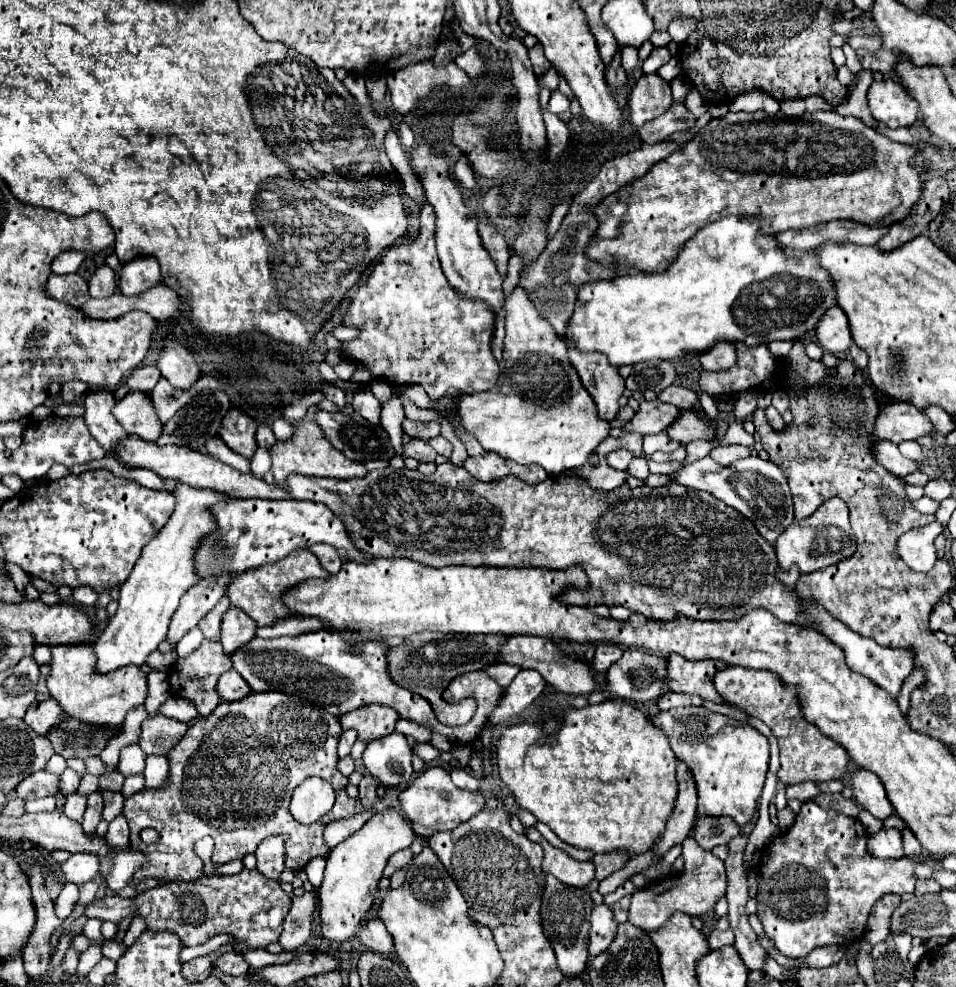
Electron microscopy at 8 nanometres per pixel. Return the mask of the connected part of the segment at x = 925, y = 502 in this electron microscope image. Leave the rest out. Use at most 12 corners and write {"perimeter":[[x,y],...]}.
{"perimeter":[[922,496],[914,502],[914,508],[922,514],[936,514],[936,500]]}

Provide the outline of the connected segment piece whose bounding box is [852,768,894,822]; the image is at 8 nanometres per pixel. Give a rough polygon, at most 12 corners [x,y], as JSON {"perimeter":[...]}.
{"perimeter":[[852,772],[856,802],[882,822],[894,814],[878,776]]}

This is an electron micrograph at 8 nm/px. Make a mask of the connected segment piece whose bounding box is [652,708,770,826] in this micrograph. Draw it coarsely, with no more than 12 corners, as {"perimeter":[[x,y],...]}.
{"perimeter":[[696,708],[652,722],[694,774],[698,814],[746,824],[770,740],[746,722],[702,732]]}

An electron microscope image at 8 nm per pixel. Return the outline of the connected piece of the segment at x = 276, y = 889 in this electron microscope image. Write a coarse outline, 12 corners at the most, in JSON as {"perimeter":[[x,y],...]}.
{"perimeter":[[258,870],[106,896],[88,918],[140,916],[182,946],[280,940],[290,896]]}

